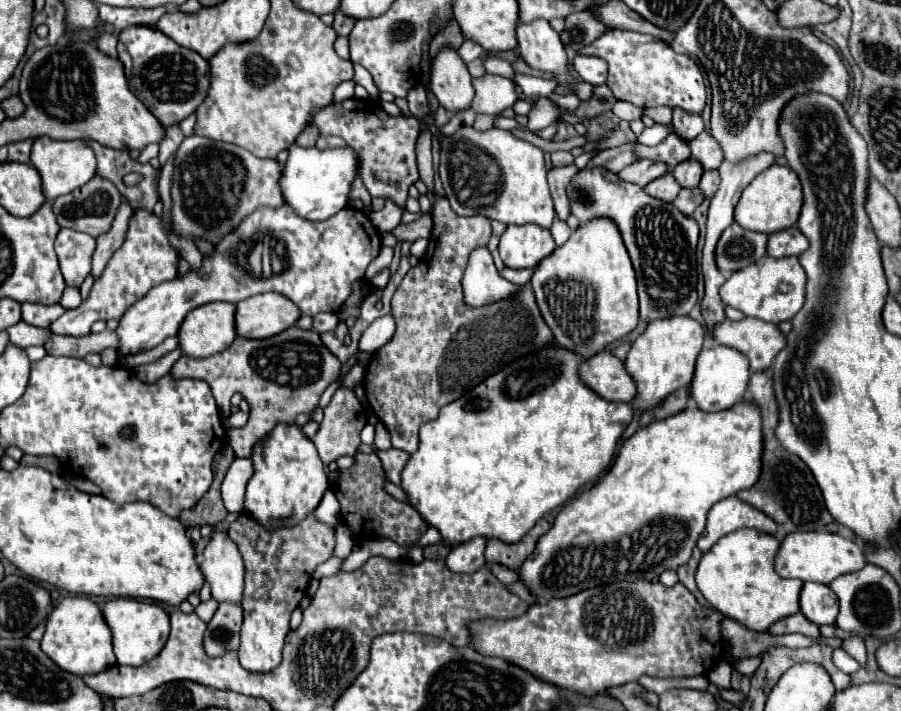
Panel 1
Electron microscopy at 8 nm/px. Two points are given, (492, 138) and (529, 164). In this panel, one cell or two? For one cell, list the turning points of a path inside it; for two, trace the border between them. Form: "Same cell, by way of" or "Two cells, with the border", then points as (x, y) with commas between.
Same cell, by way of (508, 155)

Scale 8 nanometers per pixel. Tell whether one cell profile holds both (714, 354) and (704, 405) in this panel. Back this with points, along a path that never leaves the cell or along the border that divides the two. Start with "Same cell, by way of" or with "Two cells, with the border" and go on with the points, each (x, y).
Same cell, by way of (709, 379)

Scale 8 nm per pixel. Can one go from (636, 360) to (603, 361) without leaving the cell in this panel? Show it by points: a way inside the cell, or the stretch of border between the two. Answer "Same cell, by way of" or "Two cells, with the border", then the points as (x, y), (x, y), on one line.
Two cells, with the border (624, 361), (627, 371), (629, 371), (629, 373), (633, 376), (635, 383), (637, 383), (637, 400), (632, 404)

